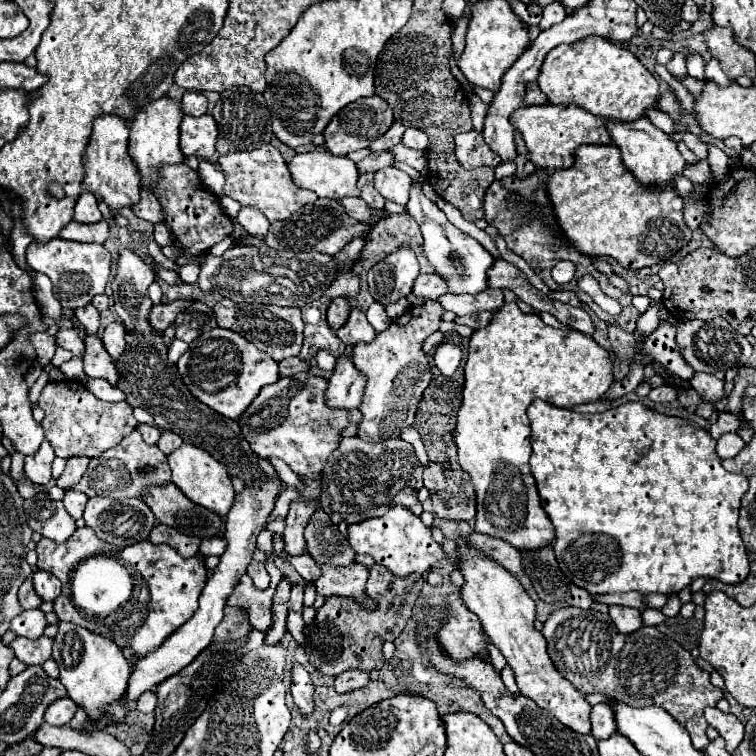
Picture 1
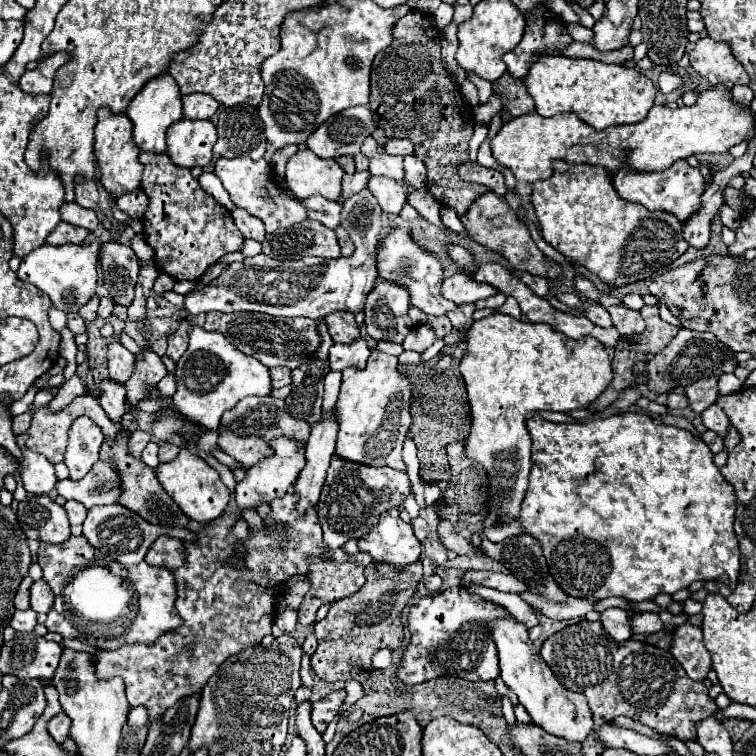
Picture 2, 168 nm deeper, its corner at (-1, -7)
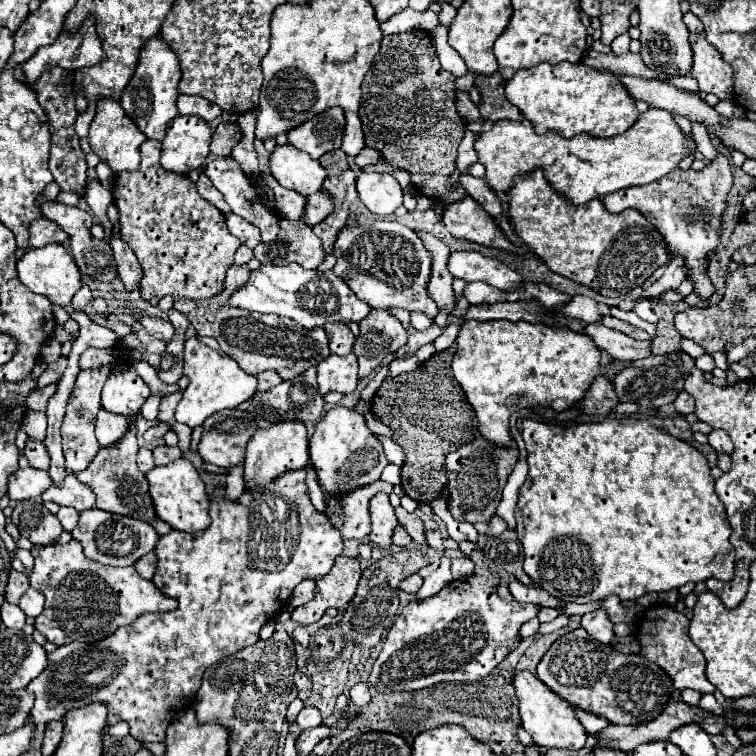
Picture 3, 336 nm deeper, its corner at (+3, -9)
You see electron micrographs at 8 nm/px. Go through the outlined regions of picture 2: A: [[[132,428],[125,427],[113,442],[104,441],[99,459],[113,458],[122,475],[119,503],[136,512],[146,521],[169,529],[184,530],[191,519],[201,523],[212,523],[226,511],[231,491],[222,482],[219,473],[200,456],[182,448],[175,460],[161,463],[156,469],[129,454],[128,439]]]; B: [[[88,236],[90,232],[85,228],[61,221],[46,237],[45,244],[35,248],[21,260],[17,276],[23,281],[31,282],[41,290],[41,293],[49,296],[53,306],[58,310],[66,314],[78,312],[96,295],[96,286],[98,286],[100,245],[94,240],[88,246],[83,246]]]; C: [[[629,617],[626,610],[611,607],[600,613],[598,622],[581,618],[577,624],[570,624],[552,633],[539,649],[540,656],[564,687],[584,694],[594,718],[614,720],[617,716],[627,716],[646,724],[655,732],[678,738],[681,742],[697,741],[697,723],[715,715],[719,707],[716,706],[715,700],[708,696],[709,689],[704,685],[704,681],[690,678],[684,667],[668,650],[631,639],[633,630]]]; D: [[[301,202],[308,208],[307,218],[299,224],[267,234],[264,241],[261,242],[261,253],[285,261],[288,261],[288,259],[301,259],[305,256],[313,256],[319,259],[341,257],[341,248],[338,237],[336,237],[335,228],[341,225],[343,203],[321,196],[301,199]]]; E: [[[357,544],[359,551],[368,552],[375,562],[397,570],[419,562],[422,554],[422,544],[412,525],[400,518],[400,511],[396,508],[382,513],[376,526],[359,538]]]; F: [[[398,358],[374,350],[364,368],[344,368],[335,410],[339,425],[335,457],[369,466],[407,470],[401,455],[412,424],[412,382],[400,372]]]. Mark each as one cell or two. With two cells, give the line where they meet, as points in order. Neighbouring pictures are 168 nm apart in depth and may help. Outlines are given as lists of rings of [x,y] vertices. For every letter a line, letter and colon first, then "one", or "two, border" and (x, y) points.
A: two, border (155, 469), (154, 472), (159, 484), (191, 518)
B: two, border (46, 243), (61, 245), (70, 242), (81, 245)
C: two, border (598, 621), (615, 641), (623, 642), (628, 638), (630, 639)
D: two, border (307, 217), (321, 221), (329, 228), (334, 229)
E: one
F: one

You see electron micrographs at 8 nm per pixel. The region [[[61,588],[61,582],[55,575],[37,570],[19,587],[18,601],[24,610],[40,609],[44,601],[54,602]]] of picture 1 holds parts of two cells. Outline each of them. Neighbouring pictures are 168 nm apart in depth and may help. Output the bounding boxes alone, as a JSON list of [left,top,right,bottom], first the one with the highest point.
[[31,570,62,602],[18,578,44,610]]

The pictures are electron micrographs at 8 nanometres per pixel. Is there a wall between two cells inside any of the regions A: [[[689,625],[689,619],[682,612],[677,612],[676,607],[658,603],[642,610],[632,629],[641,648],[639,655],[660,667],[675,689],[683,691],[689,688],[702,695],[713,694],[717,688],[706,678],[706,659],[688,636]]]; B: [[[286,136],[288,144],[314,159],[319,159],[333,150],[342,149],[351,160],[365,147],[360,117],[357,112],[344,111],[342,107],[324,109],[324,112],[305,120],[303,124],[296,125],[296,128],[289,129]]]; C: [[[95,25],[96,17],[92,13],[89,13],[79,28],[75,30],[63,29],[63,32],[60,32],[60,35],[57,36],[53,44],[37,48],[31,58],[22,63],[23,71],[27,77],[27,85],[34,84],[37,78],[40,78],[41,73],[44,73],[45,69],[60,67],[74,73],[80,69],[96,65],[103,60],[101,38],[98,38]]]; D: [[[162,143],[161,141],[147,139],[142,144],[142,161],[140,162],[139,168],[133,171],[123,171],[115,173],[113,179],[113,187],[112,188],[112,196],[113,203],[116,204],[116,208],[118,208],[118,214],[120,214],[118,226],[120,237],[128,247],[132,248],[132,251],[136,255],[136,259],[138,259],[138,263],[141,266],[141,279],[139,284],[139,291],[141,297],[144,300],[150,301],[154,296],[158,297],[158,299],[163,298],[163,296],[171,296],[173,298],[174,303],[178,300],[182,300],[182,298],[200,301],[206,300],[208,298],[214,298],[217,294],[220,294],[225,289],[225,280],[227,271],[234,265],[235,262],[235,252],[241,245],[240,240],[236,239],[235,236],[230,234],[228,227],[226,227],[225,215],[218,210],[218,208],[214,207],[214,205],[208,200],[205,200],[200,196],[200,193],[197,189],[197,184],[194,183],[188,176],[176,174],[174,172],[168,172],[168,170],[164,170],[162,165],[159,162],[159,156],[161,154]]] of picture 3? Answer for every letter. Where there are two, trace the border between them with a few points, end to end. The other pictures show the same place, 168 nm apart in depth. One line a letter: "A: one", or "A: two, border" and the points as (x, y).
A: one
B: two, border (344, 111), (343, 130), (341, 148)
C: one
D: one

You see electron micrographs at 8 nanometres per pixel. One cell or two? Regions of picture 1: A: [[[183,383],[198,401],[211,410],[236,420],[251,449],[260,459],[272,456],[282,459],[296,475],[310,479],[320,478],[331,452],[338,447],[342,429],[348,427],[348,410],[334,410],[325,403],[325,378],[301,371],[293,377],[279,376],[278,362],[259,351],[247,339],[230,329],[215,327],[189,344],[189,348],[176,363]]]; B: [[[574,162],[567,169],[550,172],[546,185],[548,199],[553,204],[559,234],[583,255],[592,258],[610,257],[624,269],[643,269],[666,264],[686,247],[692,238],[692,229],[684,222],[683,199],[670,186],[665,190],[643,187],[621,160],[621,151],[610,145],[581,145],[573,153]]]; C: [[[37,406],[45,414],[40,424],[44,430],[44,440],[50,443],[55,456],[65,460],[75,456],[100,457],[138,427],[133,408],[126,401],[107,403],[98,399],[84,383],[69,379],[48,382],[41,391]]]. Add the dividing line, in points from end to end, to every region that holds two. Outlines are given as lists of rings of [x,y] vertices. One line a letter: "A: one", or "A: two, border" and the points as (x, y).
A: two, border (280, 378), (264, 386), (236, 420)
B: one
C: one

